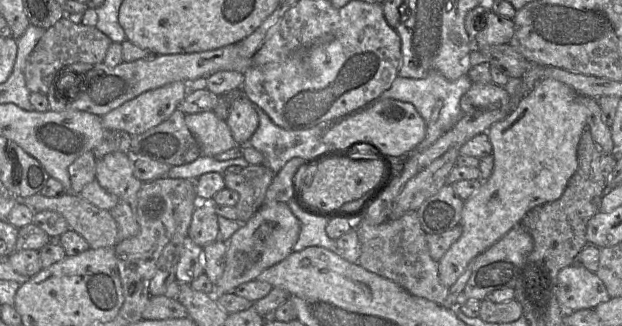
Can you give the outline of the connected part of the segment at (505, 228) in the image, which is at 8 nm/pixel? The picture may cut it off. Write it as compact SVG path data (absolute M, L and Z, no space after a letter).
M542 78L525 93L516 107L487 131L492 145L494 168L479 190L463 203L461 212L462 233L438 261L439 278L443 285L451 287L469 264L491 247L515 226L520 226L523 216L532 208L559 199L578 168L577 149L587 125L587 109L581 104L581 94L568 85Z

